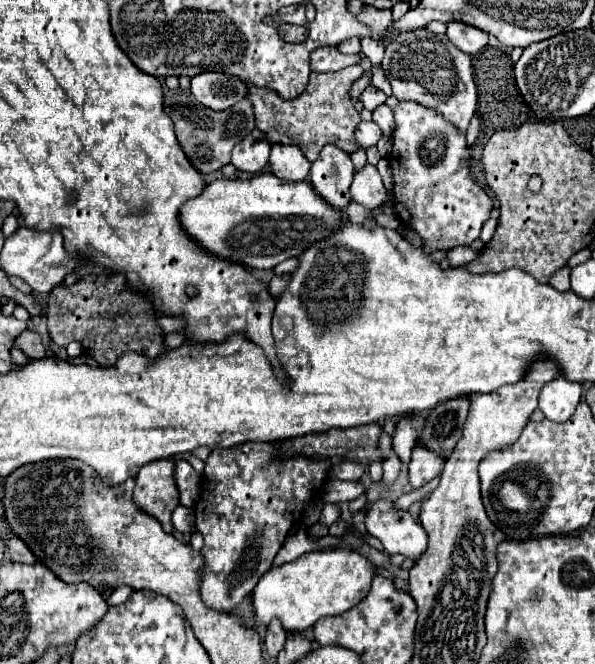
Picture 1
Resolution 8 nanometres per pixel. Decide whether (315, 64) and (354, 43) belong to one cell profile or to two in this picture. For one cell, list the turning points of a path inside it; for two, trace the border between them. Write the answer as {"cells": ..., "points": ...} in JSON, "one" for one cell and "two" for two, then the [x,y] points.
{"cells":"two","points":[[337,46],[338,50],[340,50],[342,54],[347,54],[348,56],[355,56],[361,54]]}

